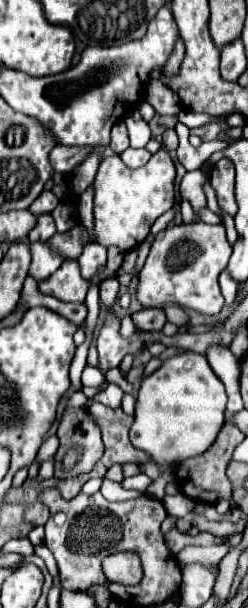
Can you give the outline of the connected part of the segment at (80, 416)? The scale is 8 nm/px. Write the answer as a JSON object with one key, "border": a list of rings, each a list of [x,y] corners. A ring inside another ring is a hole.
{"border":[[[82,407],[66,409],[66,413],[62,415],[62,421],[60,421],[60,427],[58,427],[58,437],[60,437],[60,447],[56,453],[54,475],[60,479],[68,477],[68,473],[72,473],[72,475],[88,473],[94,467],[94,463],[100,459],[100,455],[104,453],[100,429],[96,427],[96,423],[92,423],[92,417]],[[72,445],[82,447],[82,457],[76,461],[74,469],[64,471],[62,459]]]}

